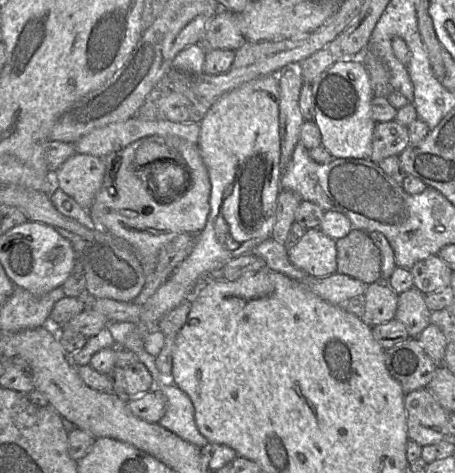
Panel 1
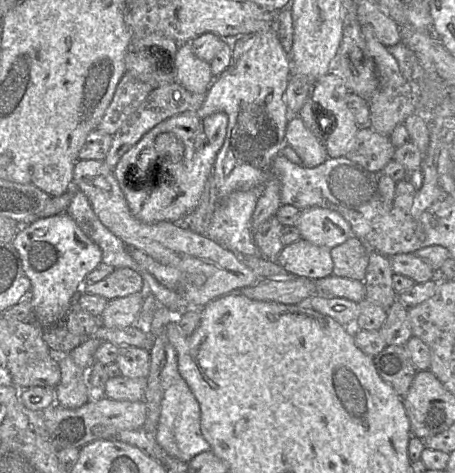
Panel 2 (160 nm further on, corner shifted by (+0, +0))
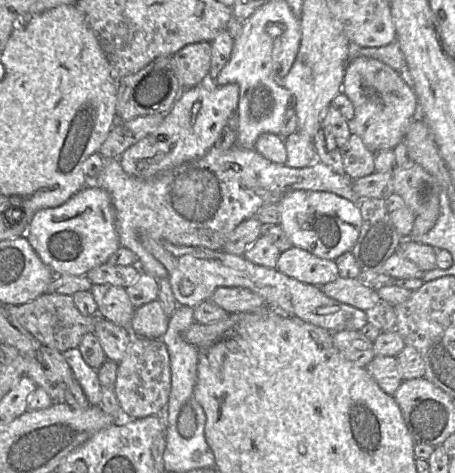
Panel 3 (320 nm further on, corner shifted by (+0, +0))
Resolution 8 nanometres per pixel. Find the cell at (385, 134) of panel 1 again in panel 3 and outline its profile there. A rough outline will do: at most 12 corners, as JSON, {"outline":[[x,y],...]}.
{"outline":[[352,133],[339,148],[352,180],[375,172],[374,152]]}

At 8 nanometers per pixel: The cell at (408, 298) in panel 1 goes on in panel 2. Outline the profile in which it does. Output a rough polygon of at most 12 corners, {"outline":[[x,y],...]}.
{"outline":[[398,299],[380,328],[387,345],[412,337],[408,308]]}

